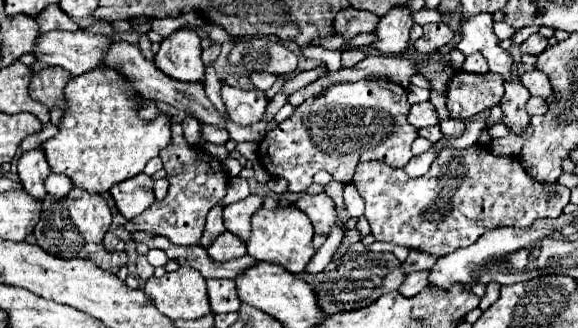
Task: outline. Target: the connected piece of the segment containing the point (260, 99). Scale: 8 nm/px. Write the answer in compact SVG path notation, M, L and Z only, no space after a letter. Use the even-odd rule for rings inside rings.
M223 84L223 88L221 88L221 98L227 106L231 120L241 126L259 122L265 112L265 104L267 104L263 94L245 92L241 88L231 88L227 84Z

